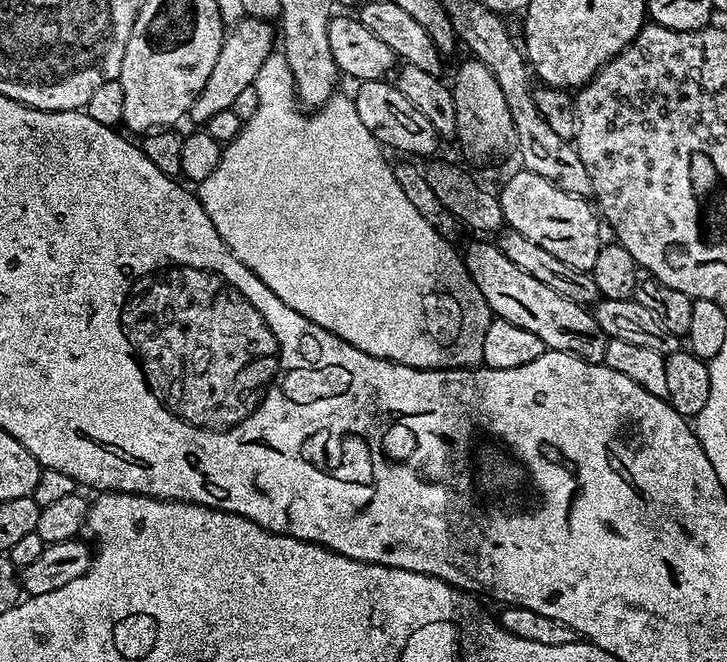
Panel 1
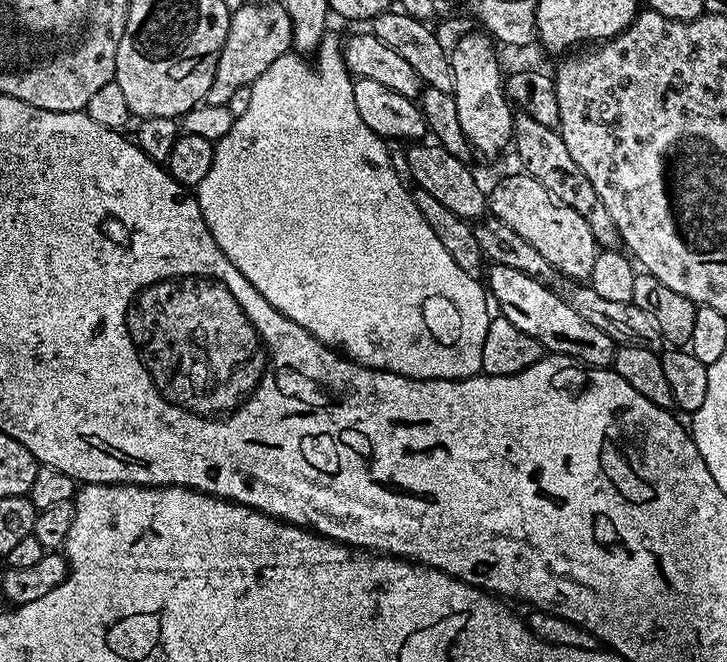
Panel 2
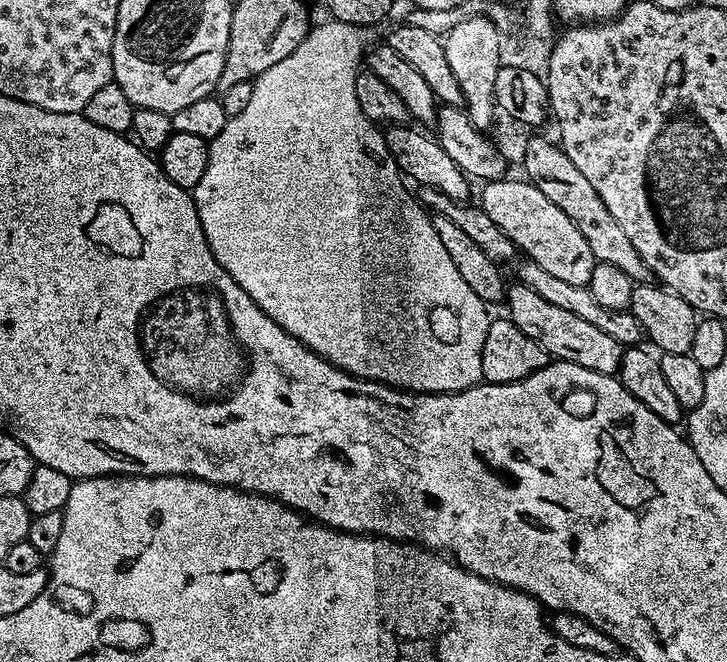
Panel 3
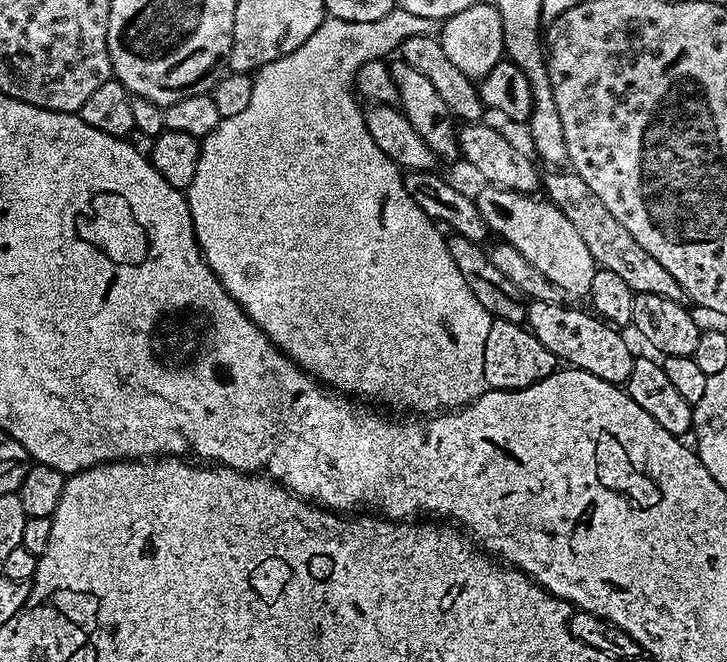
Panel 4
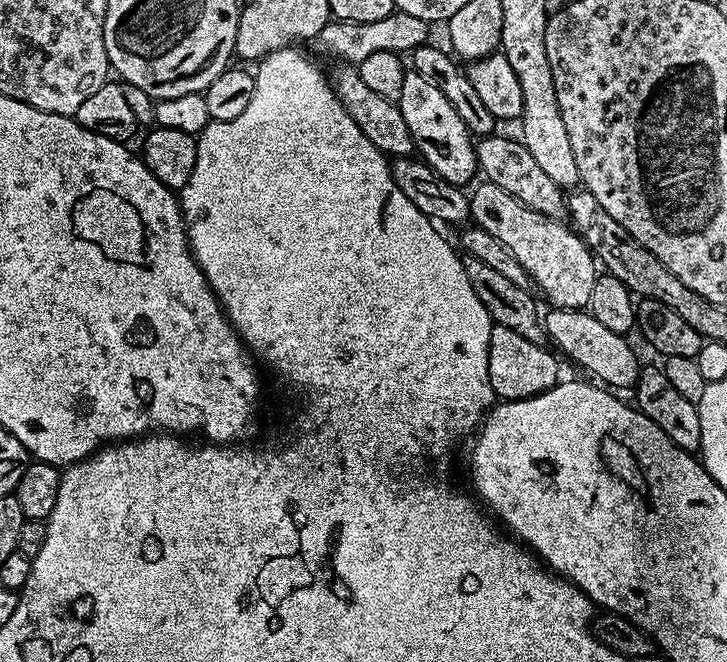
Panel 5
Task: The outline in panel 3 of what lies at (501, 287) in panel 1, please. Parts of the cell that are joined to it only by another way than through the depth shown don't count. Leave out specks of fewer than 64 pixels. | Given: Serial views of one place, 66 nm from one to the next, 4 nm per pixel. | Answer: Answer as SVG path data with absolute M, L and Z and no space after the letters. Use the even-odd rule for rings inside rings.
M513 283L506 292L507 315L534 342L538 342L548 352L549 357L576 364L586 372L597 372L607 376L616 376L620 371L620 363L624 358L625 345L614 342L610 334L598 330L598 326L590 326L578 314L570 314L570 310L562 310L558 306L546 302L546 298L534 294L534 290L525 284Z

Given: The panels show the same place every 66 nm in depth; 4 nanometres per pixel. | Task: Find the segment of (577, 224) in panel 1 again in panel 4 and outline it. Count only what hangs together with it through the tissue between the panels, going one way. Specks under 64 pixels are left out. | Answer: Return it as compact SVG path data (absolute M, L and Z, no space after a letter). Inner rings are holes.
M484 186L480 193L475 193L474 199L489 233L514 246L529 262L534 262L534 266L538 266L538 270L542 270L542 274L569 297L587 297L598 267L596 259L590 254L586 242L582 242L578 230L574 230L570 218L554 207L551 200L491 186Z

